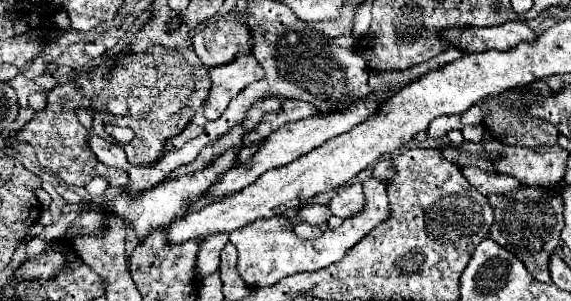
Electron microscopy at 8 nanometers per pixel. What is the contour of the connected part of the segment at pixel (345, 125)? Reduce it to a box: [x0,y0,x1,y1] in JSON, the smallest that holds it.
[208,93,388,199]

